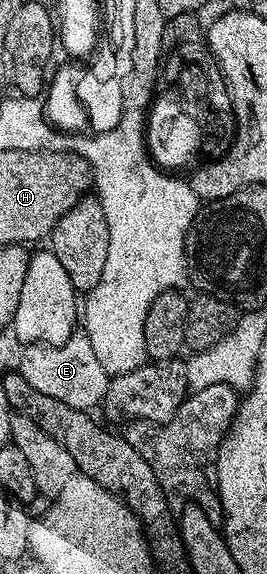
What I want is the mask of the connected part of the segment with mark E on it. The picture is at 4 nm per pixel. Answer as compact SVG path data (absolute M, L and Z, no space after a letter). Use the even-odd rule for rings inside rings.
M77 331L65 343L60 345L24 344L20 351L17 371L33 387L33 391L42 391L53 399L65 403L68 407L91 411L102 406L107 390L109 374L101 367L97 355L93 352L93 343L89 343L86 333Z

